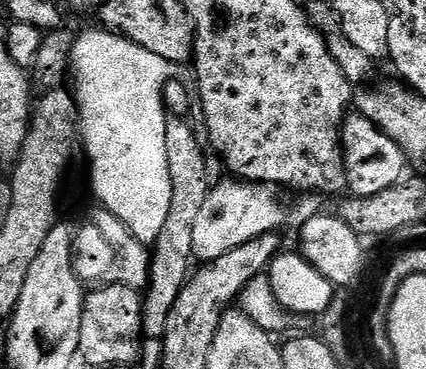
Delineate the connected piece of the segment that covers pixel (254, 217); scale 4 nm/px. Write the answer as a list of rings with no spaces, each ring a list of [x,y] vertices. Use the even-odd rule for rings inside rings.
[[[228,179],[210,188],[207,199],[199,209],[198,218],[192,225],[192,251],[194,258],[203,263],[214,261],[227,251],[241,247],[253,238],[270,232],[271,226],[278,222],[281,226],[299,231],[307,221],[321,215],[326,207],[320,193],[303,193],[296,196],[297,202],[281,211],[275,209],[277,203],[270,186],[240,179]],[[271,223],[273,225],[268,225]]]

